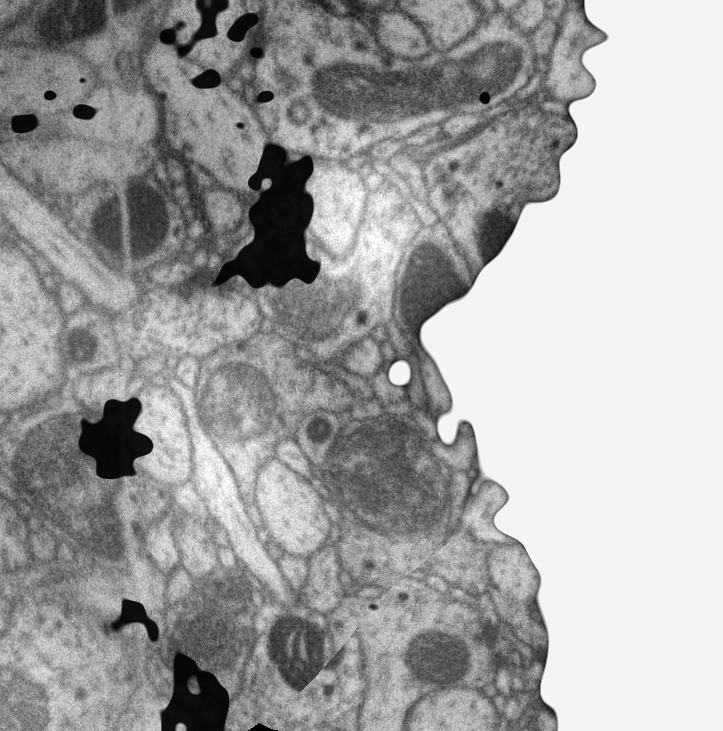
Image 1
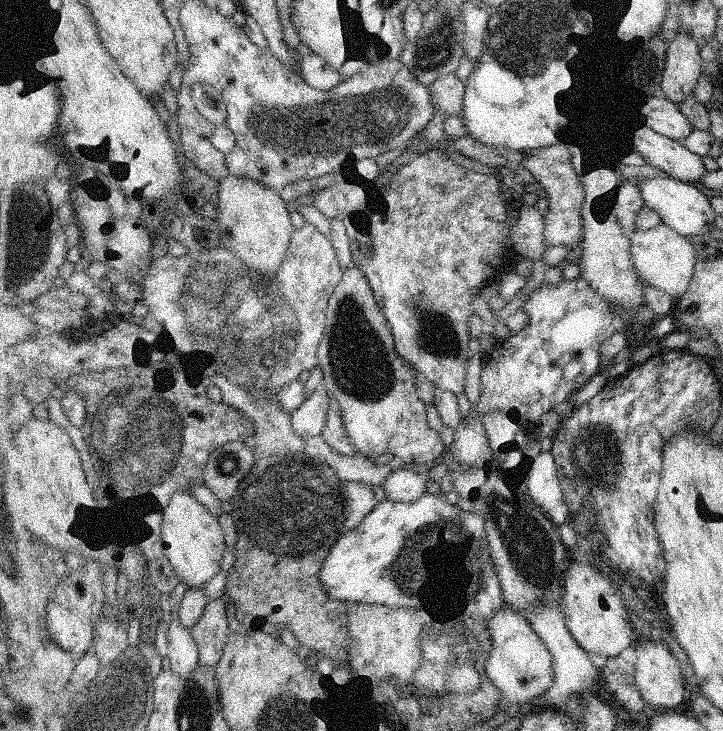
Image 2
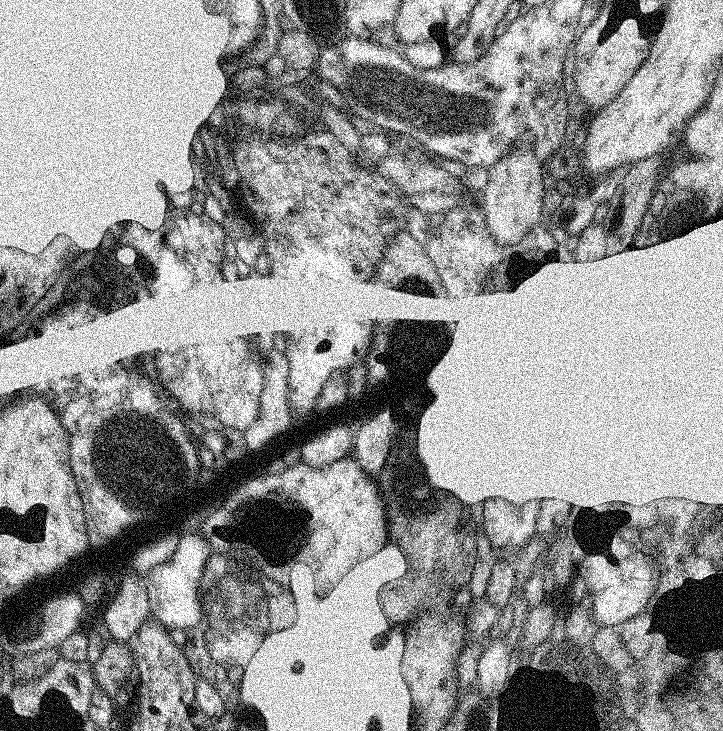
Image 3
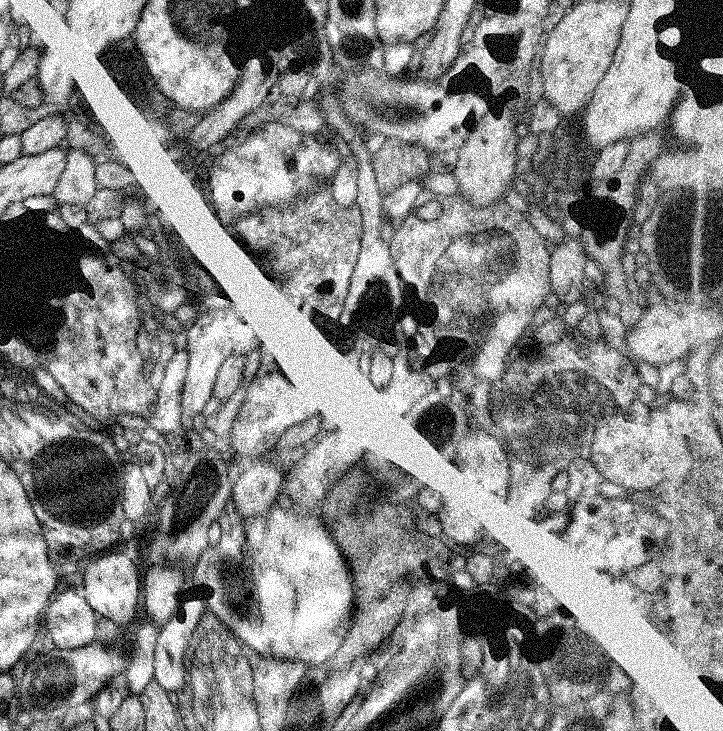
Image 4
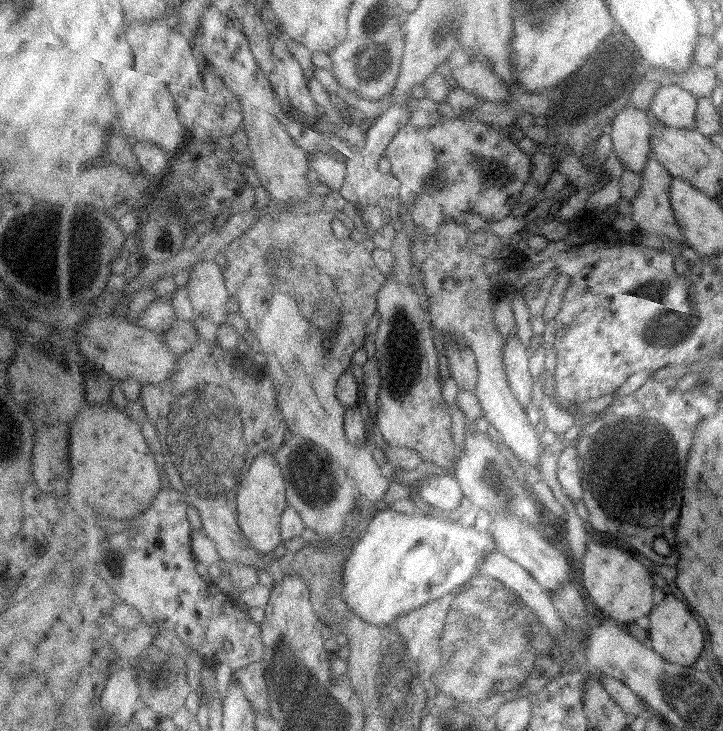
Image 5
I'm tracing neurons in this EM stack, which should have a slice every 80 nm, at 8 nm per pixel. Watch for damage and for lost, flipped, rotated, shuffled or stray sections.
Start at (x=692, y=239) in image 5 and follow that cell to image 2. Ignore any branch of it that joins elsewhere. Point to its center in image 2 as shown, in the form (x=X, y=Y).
(x=687, y=211)

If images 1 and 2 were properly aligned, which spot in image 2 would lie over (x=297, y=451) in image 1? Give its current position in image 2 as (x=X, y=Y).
(x=201, y=483)

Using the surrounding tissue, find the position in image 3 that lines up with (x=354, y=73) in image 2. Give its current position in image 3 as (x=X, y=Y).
(x=395, y=46)

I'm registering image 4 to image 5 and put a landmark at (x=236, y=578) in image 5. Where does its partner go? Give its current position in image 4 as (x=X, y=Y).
(x=488, y=562)

